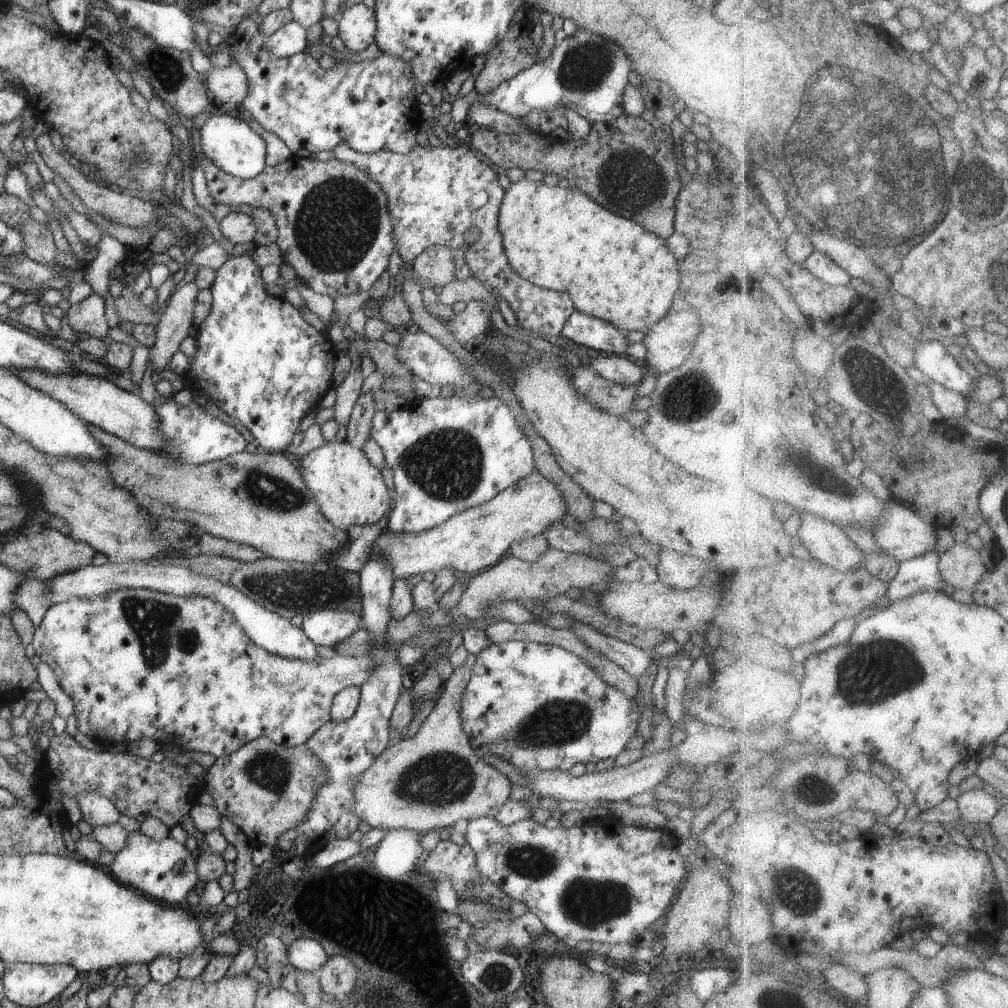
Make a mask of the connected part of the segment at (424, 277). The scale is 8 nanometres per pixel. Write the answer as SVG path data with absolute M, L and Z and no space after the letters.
M432 245L410 264L423 288L443 287L456 278L455 251L446 246Z

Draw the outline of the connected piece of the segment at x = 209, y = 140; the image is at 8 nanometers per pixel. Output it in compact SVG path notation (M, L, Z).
M229 108L219 111L211 110L208 120L198 131L194 147L195 153L208 157L208 160L216 168L220 168L222 172L226 172L234 178L248 180L258 176L267 167L266 142L251 125L244 122L240 116L233 113Z

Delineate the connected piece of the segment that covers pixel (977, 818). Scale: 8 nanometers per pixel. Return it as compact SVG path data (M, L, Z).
M983 789L963 793L958 802L964 820L970 823L991 823L1003 805L996 796Z

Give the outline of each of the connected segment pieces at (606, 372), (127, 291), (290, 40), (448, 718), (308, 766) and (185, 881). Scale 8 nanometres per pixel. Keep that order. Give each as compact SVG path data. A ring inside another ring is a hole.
M601 354L591 364L602 378L622 386L638 386L644 377L641 364L627 355Z
M124 288L124 294L114 298L114 305L120 321L133 324L152 324L157 326L158 314L150 306L144 306L139 295L132 288Z
M293 20L268 36L262 48L271 50L272 56L276 58L290 58L304 51L306 44L306 28Z
M469 655L464 666L454 668L452 677L445 682L444 692L414 736L397 740L392 746L386 747L366 772L352 778L354 794L350 810L371 828L384 828L385 831L410 829L423 834L445 828L451 830L458 820L495 818L502 806L508 802L512 782L472 750L468 734L462 730L460 696L470 680L475 660L474 655Z
M258 737L248 744L243 744L242 748L228 756L218 757L204 772L203 779L205 780L205 792L212 796L214 807L222 816L230 818L242 830L252 849L261 846L273 848L284 832L304 822L308 818L308 810L314 798L318 796L320 788L326 786L326 780L328 780L322 762L304 744L294 748L284 748L264 737Z
M141 831L128 834L126 846L116 853L114 862L108 866L107 870L118 882L129 889L142 892L144 896L169 906L187 906L188 894L195 890L199 881L195 853L190 852L184 844L172 840L169 836L156 842ZM185 860L186 867L175 872L175 866Z

